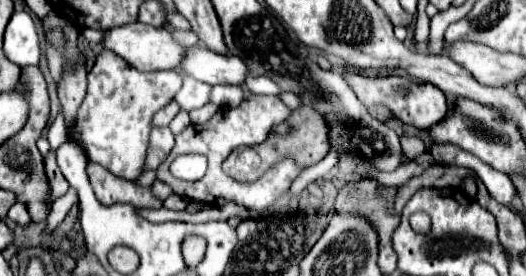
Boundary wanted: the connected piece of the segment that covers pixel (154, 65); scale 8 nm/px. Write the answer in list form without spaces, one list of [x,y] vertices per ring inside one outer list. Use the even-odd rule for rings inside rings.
[[[132,23],[126,27],[116,27],[116,29],[108,29],[106,37],[102,41],[102,45],[110,51],[114,51],[116,55],[120,55],[122,59],[126,59],[132,67],[136,67],[138,71],[160,71],[160,69],[176,69],[184,55],[186,55],[186,47],[180,45],[174,35],[172,35],[172,27],[150,27],[150,25],[142,25],[142,23]]]

